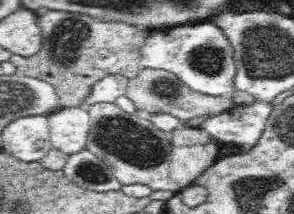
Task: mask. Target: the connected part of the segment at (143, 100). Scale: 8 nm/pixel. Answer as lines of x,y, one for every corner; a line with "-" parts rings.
153,66
143,67
137,76
128,79
126,96
131,99
137,109
145,109
148,113
164,113
181,119
183,123
200,116
219,115
233,108
232,98
222,98
191,90
182,84
173,73
155,69

